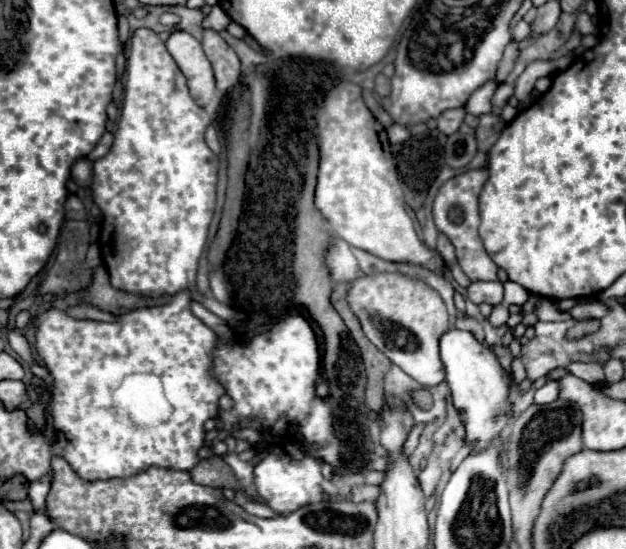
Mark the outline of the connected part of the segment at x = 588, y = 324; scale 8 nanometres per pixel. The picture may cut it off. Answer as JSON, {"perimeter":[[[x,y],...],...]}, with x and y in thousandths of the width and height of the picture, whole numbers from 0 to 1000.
{"perimeter":[[[931,579],[931,583],[919,583],[919,590],[906,601],[906,616],[909,619],[925,619],[938,608],[947,608],[957,601],[957,583],[954,579]]]}

